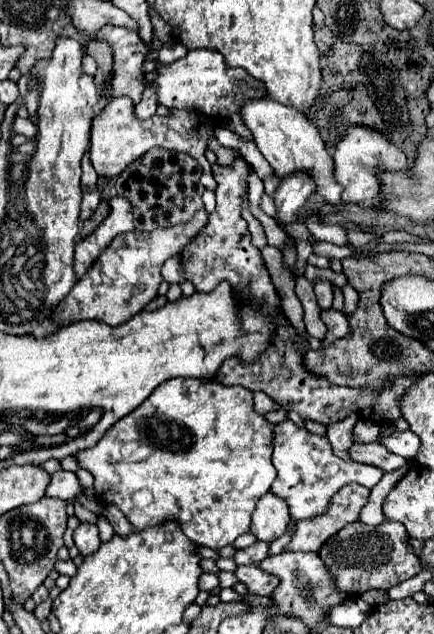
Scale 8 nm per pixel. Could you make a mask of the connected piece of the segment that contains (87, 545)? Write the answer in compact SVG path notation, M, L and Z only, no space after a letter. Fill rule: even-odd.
M81 523L81 525L75 529L75 533L73 533L73 541L75 541L75 547L79 549L79 553L81 553L83 557L93 555L93 553L99 549L99 545L101 545L101 541L99 541L99 531L97 531L97 527L91 525L91 523Z

